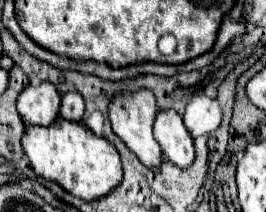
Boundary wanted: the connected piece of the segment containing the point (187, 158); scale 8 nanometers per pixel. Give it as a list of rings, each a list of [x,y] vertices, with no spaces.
[[[174,110],[158,112],[158,118],[154,122],[154,136],[162,152],[174,166],[188,168],[194,162],[196,156],[194,138],[184,128],[182,116],[178,112]]]

